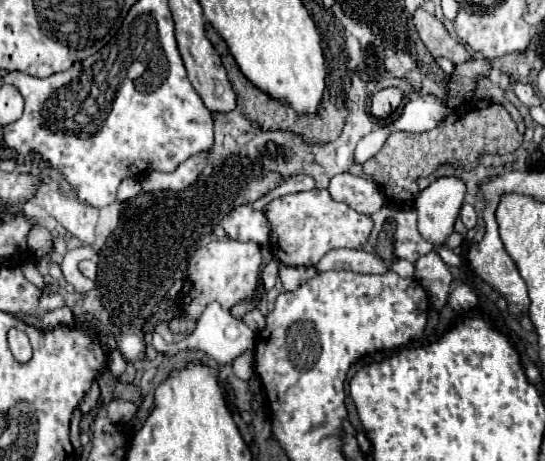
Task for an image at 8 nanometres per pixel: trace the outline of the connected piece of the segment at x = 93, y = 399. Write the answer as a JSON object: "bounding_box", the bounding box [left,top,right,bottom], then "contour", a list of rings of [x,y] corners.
{"bounding_box":[79,382,101,414],"contour":[[[95,382],[95,384],[91,386],[91,390],[85,394],[85,398],[83,398],[81,406],[79,406],[79,410],[81,410],[83,414],[87,414],[87,412],[91,412],[93,408],[97,408],[97,404],[99,404],[99,392],[101,392],[101,388],[99,388],[99,384]]]}

